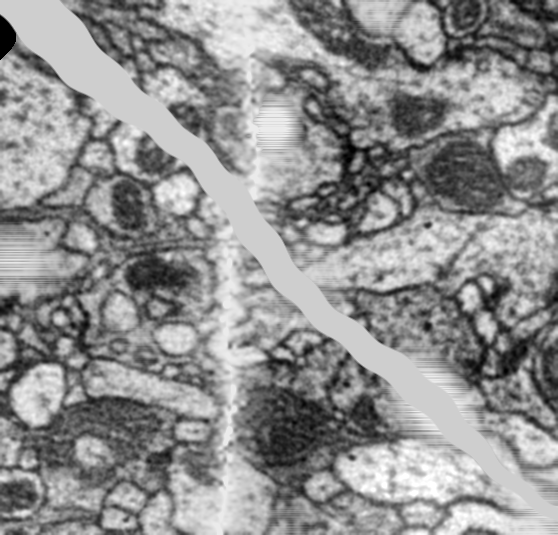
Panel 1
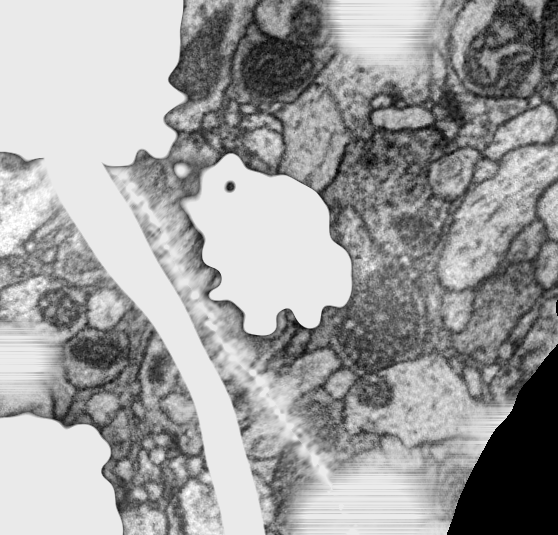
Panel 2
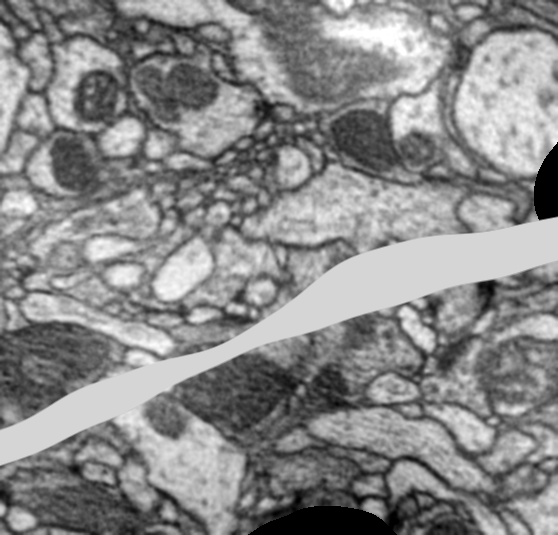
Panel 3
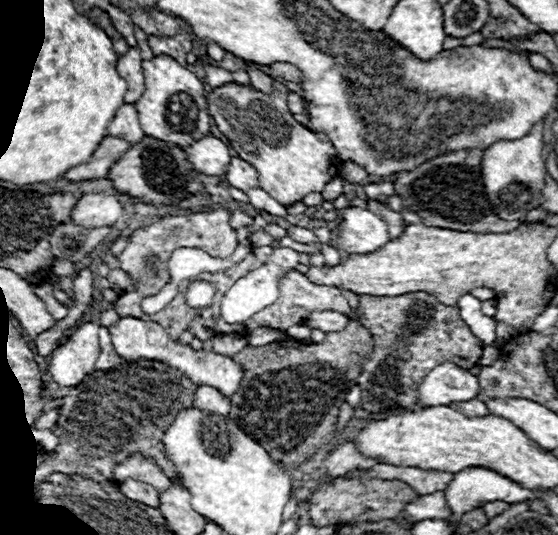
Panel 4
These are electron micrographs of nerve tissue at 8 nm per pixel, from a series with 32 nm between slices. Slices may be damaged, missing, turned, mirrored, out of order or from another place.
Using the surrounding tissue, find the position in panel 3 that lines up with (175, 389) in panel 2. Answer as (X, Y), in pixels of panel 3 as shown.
(80, 244)

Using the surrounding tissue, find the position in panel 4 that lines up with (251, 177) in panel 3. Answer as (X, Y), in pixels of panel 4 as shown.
(318, 235)

